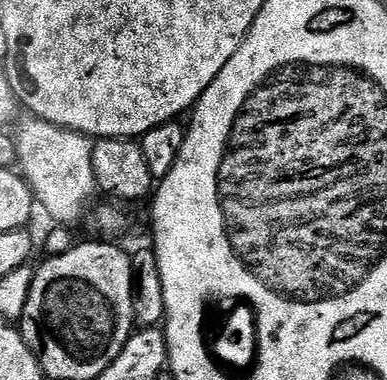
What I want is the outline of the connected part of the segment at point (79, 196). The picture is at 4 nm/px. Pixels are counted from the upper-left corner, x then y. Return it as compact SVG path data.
M31 114L21 117L16 133L18 166L21 175L31 187L33 197L44 208L55 225L73 227L86 212L93 194L97 193L93 174L93 146L95 141L80 132L54 124Z

